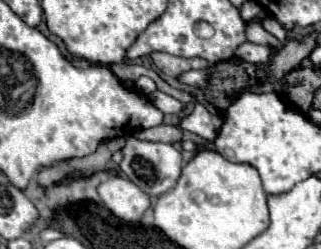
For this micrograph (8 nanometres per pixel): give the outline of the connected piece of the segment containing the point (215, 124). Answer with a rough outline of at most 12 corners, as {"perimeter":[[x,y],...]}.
{"perimeter":[[203,105],[181,119],[183,129],[215,141],[223,119]]}

